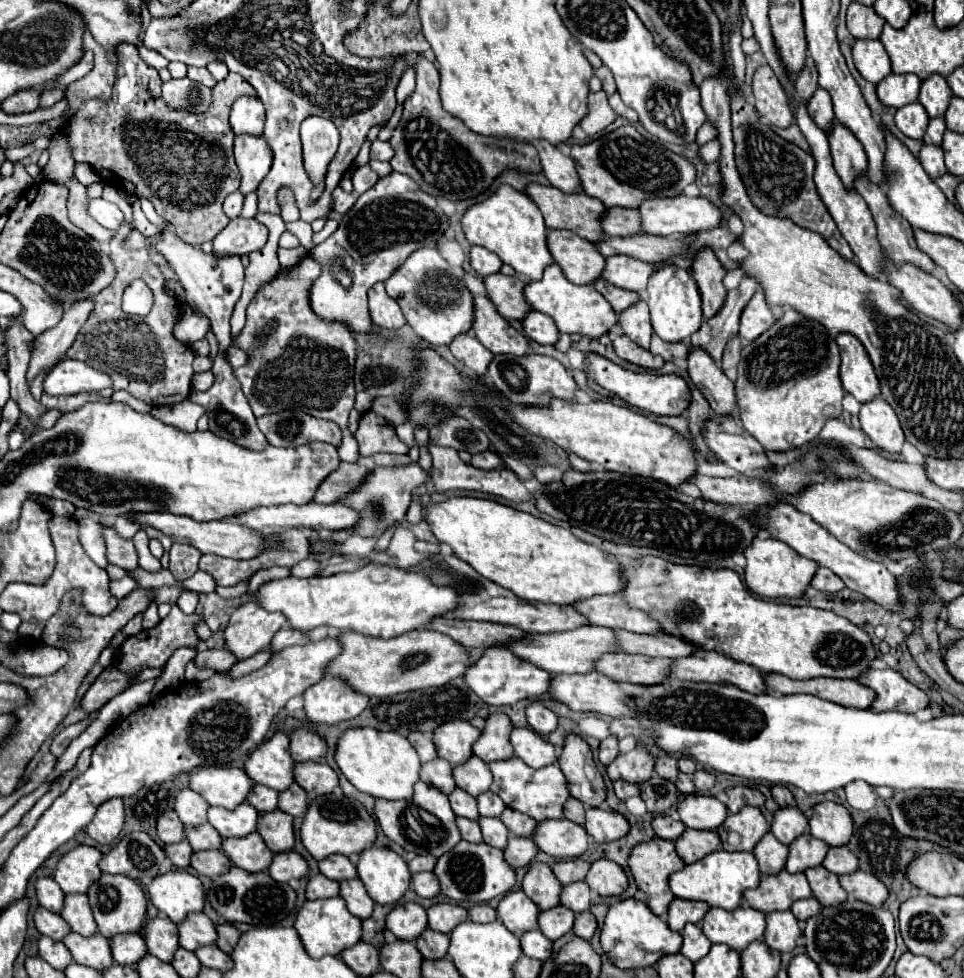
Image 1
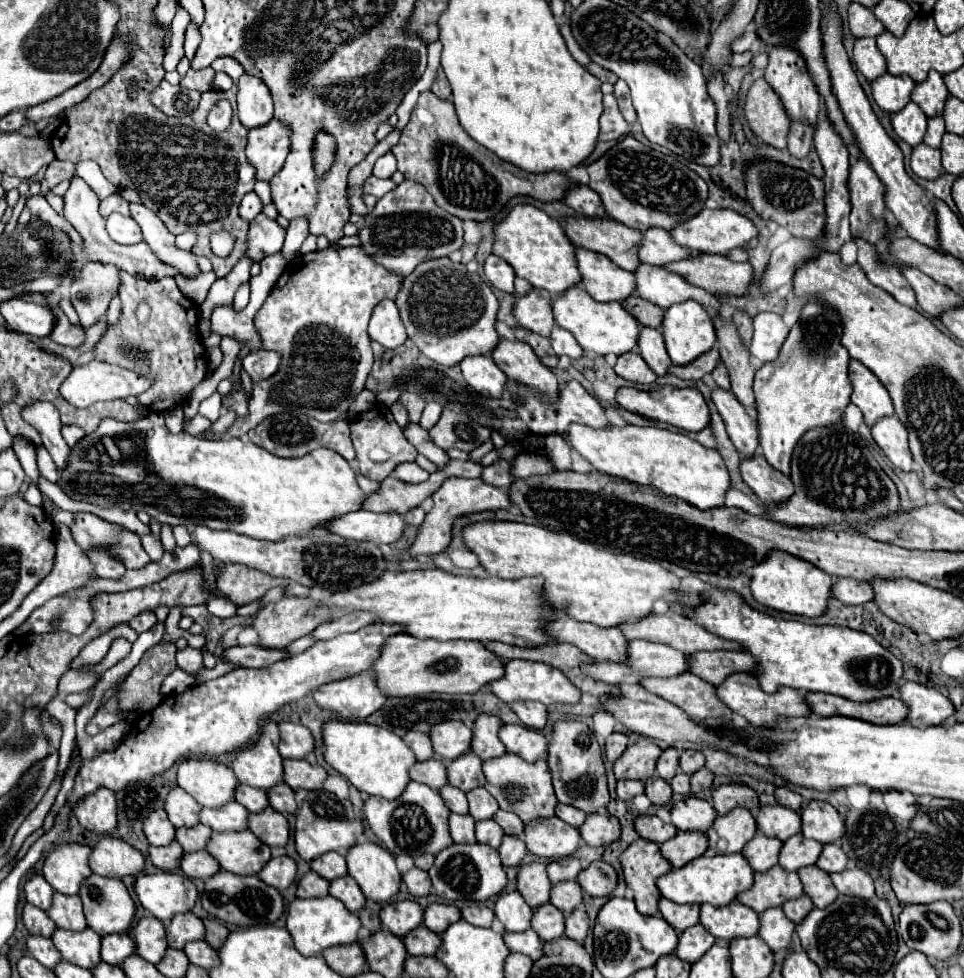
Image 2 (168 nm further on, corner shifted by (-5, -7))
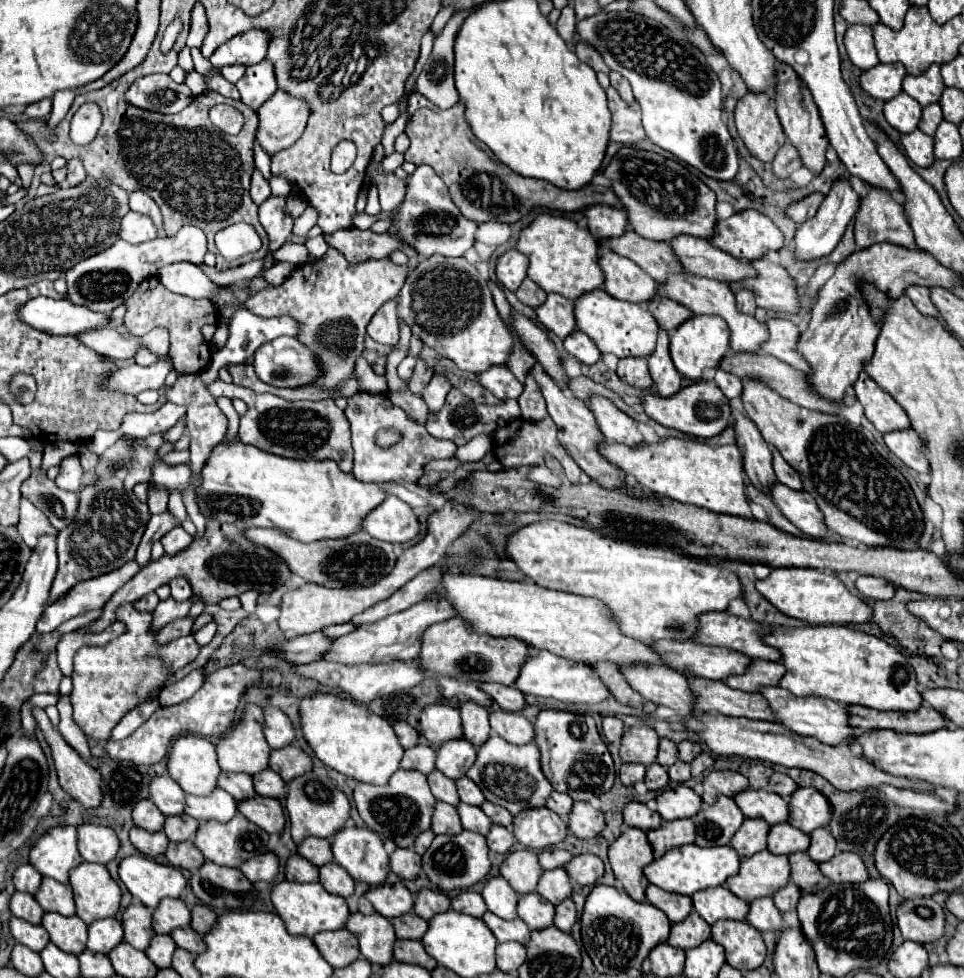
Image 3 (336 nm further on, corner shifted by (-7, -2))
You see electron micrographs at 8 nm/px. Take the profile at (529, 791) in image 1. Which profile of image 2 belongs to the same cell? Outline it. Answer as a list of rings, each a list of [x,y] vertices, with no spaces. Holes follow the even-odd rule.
[[[505,753],[499,759],[485,761],[483,773],[487,777],[485,789],[497,799],[499,807],[503,811],[511,811],[511,813],[519,815],[523,819],[523,823],[529,823],[539,817],[553,817],[555,815],[555,807],[559,801],[555,799],[553,779],[551,779],[551,771],[549,771],[545,759],[539,759],[535,763],[527,763],[527,761],[519,759],[517,755]]]

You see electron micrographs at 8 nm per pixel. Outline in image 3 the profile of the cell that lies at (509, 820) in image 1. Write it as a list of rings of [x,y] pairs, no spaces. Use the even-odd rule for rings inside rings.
[[[483,802],[479,808],[491,818],[493,824],[501,824],[501,826],[505,826],[509,830],[513,828],[513,816],[509,814],[509,810],[505,810],[505,808],[497,806],[497,804],[491,804],[491,802]]]

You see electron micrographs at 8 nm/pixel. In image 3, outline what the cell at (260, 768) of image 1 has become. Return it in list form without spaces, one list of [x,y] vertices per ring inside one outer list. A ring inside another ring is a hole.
[[[245,704],[243,718],[215,746],[221,770],[257,774],[267,768],[271,748],[263,738],[261,724],[261,708],[257,704]]]

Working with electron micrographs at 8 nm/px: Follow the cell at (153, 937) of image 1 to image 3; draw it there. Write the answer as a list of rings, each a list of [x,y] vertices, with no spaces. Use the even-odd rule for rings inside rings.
[[[131,902],[121,912],[121,924],[123,924],[123,940],[131,944],[137,950],[143,950],[149,946],[149,940],[153,938],[151,928],[151,910],[147,906],[141,906],[141,902]]]

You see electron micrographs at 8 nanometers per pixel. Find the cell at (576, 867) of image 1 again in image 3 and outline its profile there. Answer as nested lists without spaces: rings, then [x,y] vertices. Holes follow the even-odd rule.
[[[549,848],[539,852],[539,864],[543,870],[551,870],[551,868],[559,868],[565,866],[565,862],[569,862],[573,858],[571,852],[567,850],[557,850],[557,848]]]

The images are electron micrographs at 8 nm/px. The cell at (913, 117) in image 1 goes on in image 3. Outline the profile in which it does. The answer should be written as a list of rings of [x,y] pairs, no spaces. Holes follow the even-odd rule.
[[[901,92],[897,94],[897,98],[891,98],[889,102],[885,102],[883,116],[895,130],[899,130],[901,134],[907,134],[907,132],[913,132],[921,120],[921,106],[909,94]]]

